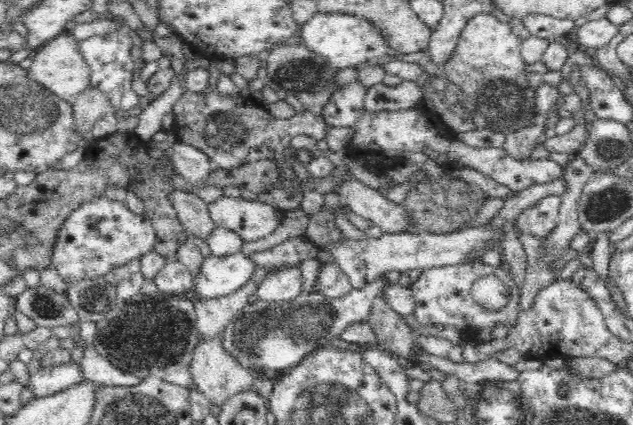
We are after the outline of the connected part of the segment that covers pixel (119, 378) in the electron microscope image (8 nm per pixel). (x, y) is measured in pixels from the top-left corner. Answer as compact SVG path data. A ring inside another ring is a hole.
M80 320L80 340L82 340L81 369L86 379L91 382L105 384L105 386L134 386L141 379L132 374L122 372L107 358L98 354L94 346L95 328L94 321Z

